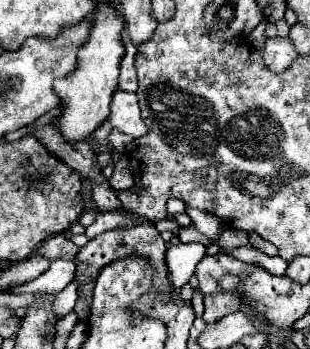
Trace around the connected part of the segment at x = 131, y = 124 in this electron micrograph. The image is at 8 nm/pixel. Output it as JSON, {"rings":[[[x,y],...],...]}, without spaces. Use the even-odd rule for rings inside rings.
{"rings":[[[116,91],[112,99],[112,113],[110,113],[110,123],[112,127],[132,135],[132,137],[142,137],[148,133],[148,127],[142,121],[138,99],[134,93],[126,91]]]}

